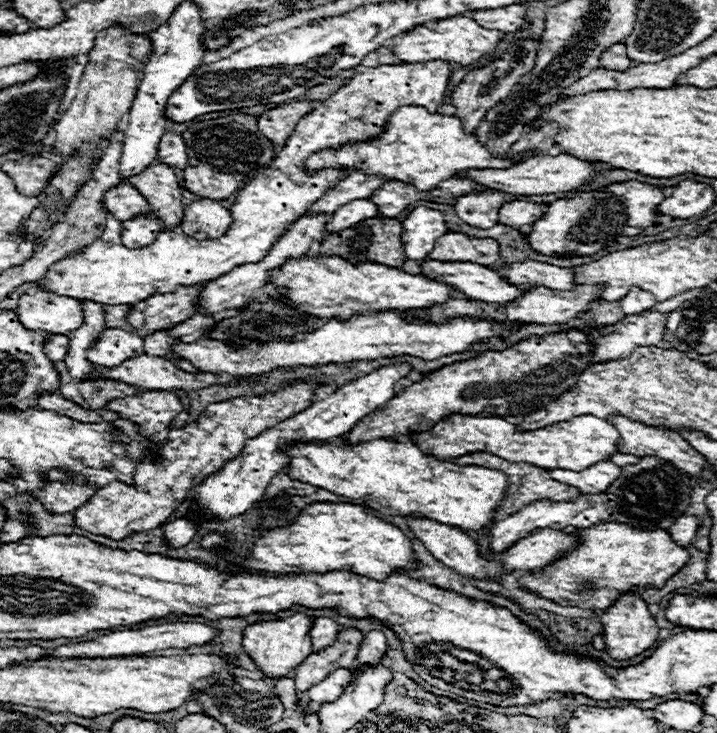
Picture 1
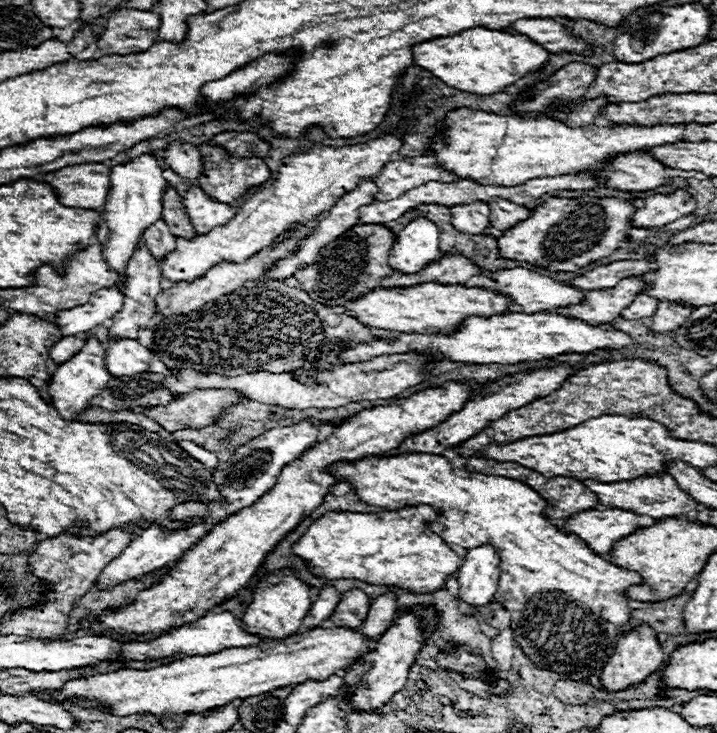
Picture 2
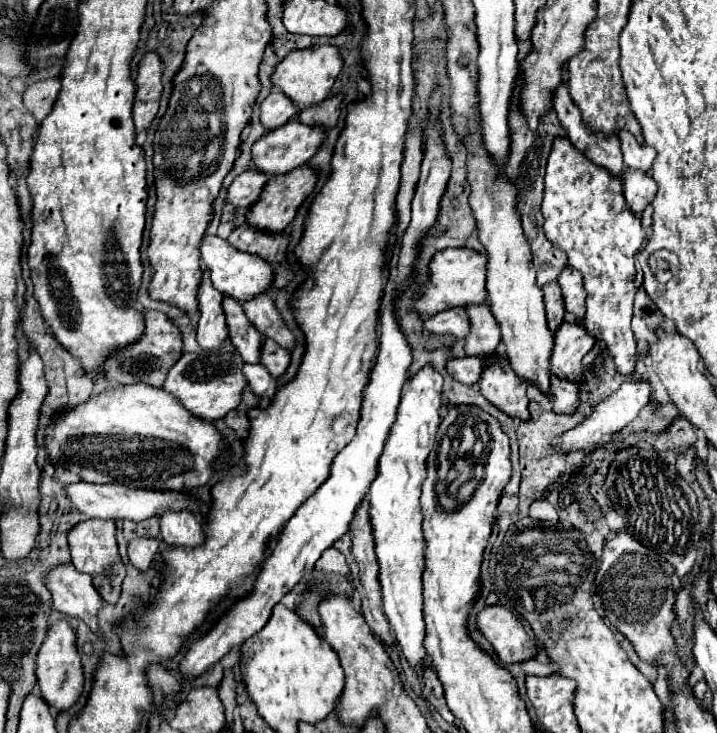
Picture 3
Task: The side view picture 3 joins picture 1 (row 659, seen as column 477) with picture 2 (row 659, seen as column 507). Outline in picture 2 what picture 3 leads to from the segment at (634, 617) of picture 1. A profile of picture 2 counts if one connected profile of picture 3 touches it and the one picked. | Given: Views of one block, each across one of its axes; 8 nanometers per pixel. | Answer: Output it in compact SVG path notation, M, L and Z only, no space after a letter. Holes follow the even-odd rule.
M638 624L636 628L624 632L614 648L614 654L610 656L610 660L606 662L606 666L602 668L600 674L600 682L602 686L606 686L608 690L622 690L630 684L638 684L644 678L648 678L652 672L660 670L660 666L664 664L664 654L662 654L662 646L656 638L656 632L648 626L648 624Z

